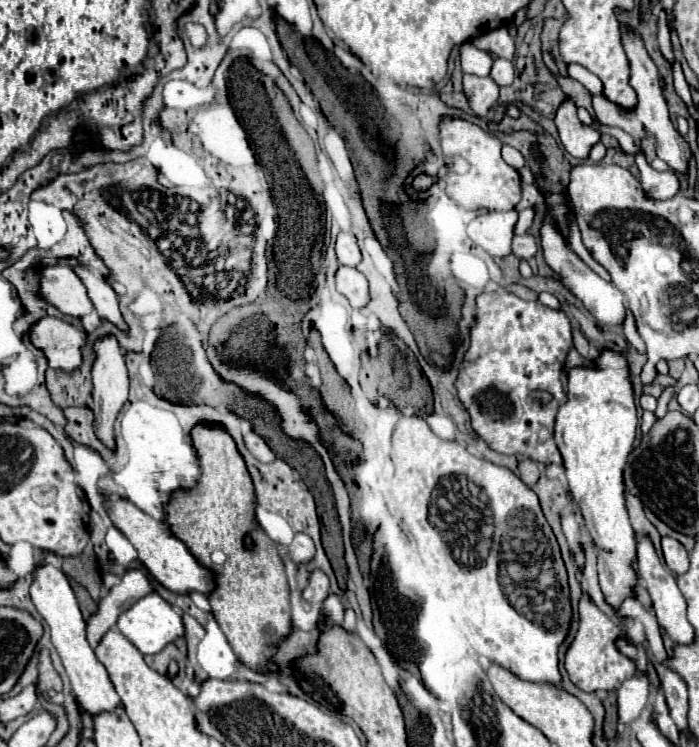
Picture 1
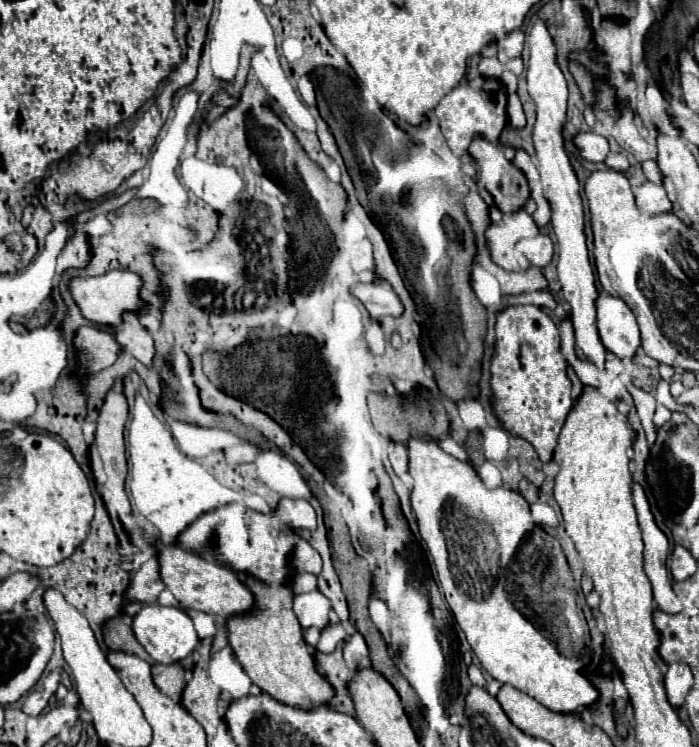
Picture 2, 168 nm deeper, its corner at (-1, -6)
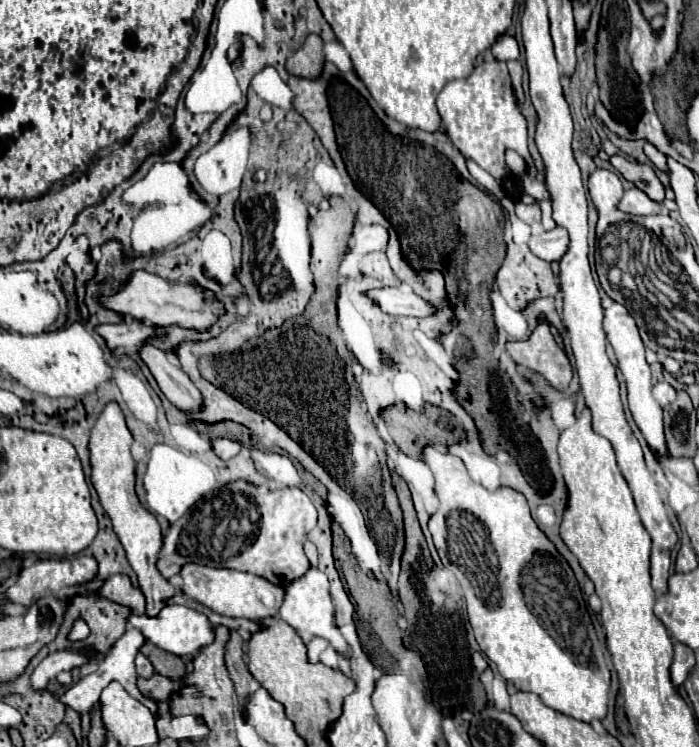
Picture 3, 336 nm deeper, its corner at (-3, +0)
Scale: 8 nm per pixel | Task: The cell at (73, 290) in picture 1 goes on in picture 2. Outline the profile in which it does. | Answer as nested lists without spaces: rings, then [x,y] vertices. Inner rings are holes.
[[[107,271],[105,275],[97,275],[97,277],[79,277],[79,275],[71,277],[67,281],[67,291],[75,301],[83,319],[87,319],[93,325],[113,327],[119,323],[121,311],[135,309],[139,305],[139,299],[137,299],[139,285],[141,285],[139,277],[131,271]]]

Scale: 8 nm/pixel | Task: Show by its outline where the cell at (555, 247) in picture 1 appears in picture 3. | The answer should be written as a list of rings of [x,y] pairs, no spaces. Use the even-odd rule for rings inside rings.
[[[613,303],[609,309],[605,309],[605,319],[603,319],[603,327],[605,327],[605,333],[607,333],[607,339],[611,341],[613,349],[615,349],[615,355],[619,359],[619,369],[625,377],[625,383],[627,383],[627,401],[629,401],[629,411],[635,419],[635,425],[641,429],[641,435],[645,437],[649,449],[657,455],[667,455],[665,451],[665,439],[663,435],[657,435],[657,401],[653,399],[651,395],[651,371],[649,371],[649,365],[645,361],[645,345],[639,337],[639,331],[637,331],[637,325],[633,321],[633,317],[629,315],[629,311],[619,305],[619,303]]]

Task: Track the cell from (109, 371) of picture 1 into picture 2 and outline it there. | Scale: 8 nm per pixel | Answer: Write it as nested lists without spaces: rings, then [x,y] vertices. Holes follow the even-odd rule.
[[[109,387],[103,403],[99,407],[99,415],[97,415],[97,427],[95,427],[95,437],[97,437],[97,447],[99,447],[99,455],[105,463],[105,473],[107,473],[107,483],[105,487],[111,493],[111,507],[121,515],[129,511],[129,499],[125,493],[125,477],[127,477],[127,463],[125,463],[125,445],[123,445],[123,425],[127,421],[127,397],[123,391],[117,391],[115,387]]]

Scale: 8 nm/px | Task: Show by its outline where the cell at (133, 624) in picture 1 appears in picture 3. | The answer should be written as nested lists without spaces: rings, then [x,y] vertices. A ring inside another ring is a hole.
[[[167,605],[157,617],[147,617],[147,615],[135,615],[131,613],[127,617],[127,623],[145,633],[145,637],[157,645],[159,649],[165,649],[173,655],[183,658],[191,653],[197,653],[201,647],[211,645],[215,641],[215,629],[209,623],[207,615],[201,611],[195,611],[185,605]]]

